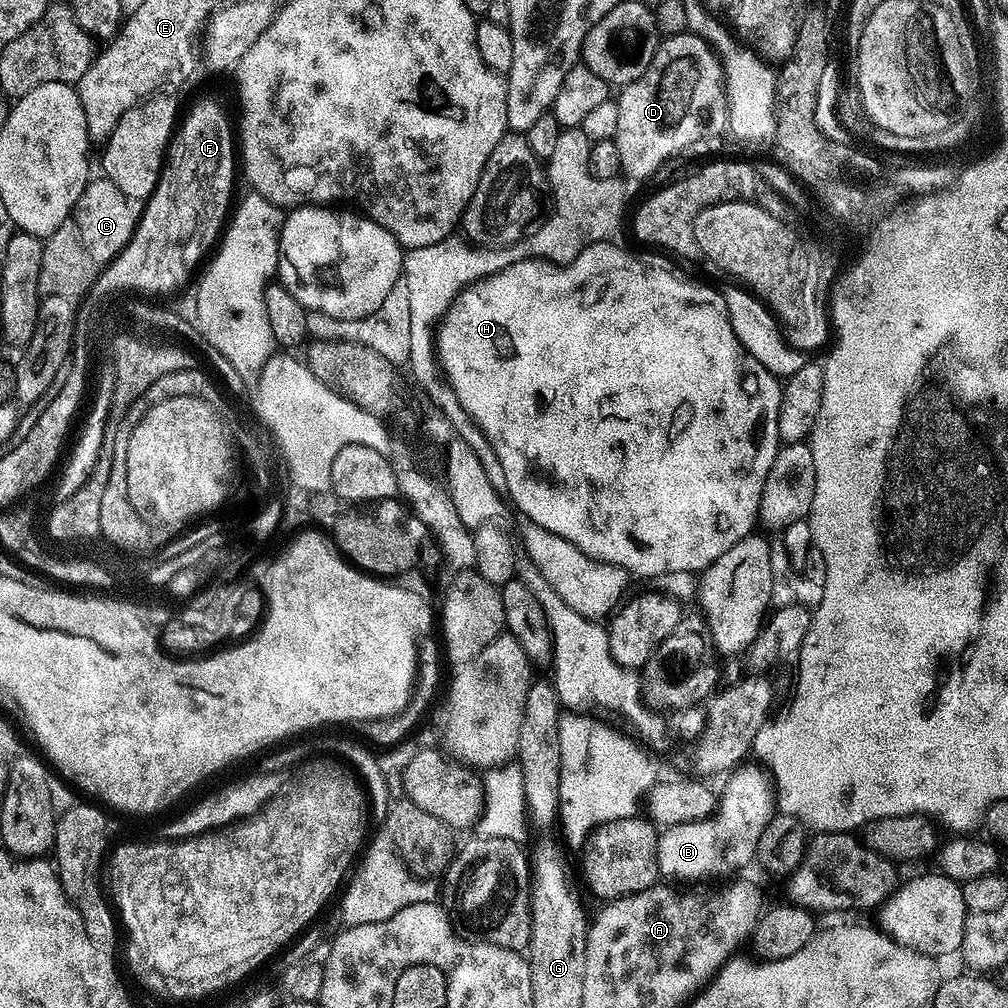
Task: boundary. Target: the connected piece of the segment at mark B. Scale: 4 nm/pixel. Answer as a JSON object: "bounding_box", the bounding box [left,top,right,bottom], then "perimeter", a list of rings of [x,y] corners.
{"bounding_box":[656,763,776,882],"perimeter":[[[757,763],[742,764],[733,769],[723,790],[717,799],[717,809],[704,820],[694,823],[680,823],[676,827],[665,829],[657,839],[656,857],[660,875],[663,879],[678,878],[682,882],[692,882],[702,878],[722,878],[735,875],[740,868],[752,864],[756,855],[756,844],[762,830],[769,824],[776,812],[775,789],[770,775]]]}

